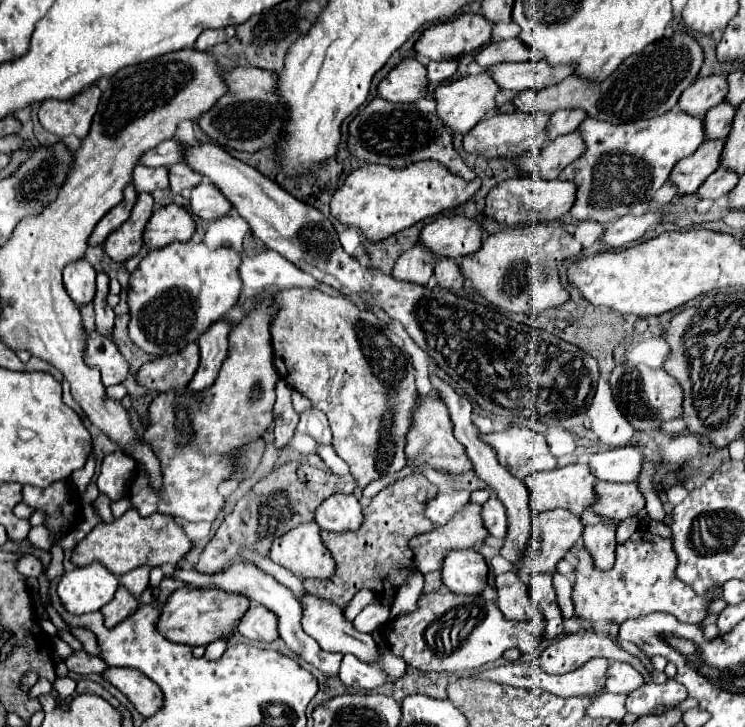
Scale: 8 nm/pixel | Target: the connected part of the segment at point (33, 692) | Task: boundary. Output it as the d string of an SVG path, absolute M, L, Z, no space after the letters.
M40 678L39 681L31 688L29 692L29 697L35 699L46 692L51 692L53 689L53 684L44 678Z

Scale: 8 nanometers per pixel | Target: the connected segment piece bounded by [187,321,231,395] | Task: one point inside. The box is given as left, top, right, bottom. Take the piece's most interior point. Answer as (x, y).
(213, 343)

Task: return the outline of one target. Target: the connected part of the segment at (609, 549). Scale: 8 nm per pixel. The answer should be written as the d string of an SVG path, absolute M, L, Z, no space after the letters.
M601 521L597 525L587 525L583 533L585 549L591 553L595 567L607 571L615 563L615 525L611 521Z

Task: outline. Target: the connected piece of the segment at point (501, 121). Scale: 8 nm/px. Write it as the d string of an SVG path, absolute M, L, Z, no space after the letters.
M535 111L535 113L497 113L489 119L479 121L463 139L463 147L469 153L483 153L485 157L521 157L529 151L539 153L541 147L547 143L547 123L549 123L551 113L545 111Z

